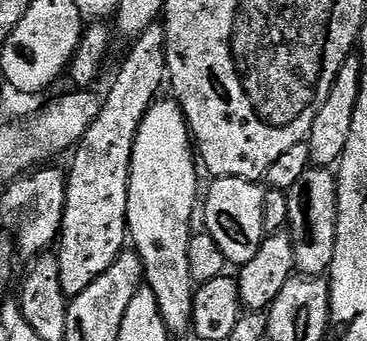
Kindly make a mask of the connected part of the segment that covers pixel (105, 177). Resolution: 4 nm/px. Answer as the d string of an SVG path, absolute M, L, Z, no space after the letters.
M162 23L150 25L139 38L134 39L133 48L128 52L119 71L115 74L115 79L111 82L107 94L103 98L103 107L97 116L97 120L93 120L93 124L89 124L89 128L85 132L85 136L79 141L78 146L74 147L73 155L75 159L71 162L71 170L67 175L67 200L65 202L65 212L63 213L63 229L59 232L59 240L57 243L57 257L59 267L61 268L61 288L67 293L68 299L76 298L81 292L85 292L85 288L89 288L89 284L93 284L93 280L97 280L97 276L101 276L101 272L105 272L105 268L109 268L119 259L119 255L123 253L129 242L127 232L127 205L129 204L129 176L131 175L131 157L133 156L133 144L137 140L137 132L141 128L141 120L145 120L145 116L149 112L149 108L160 97L159 89L164 89L165 83L168 81L167 76L167 54L164 51L164 28Z

